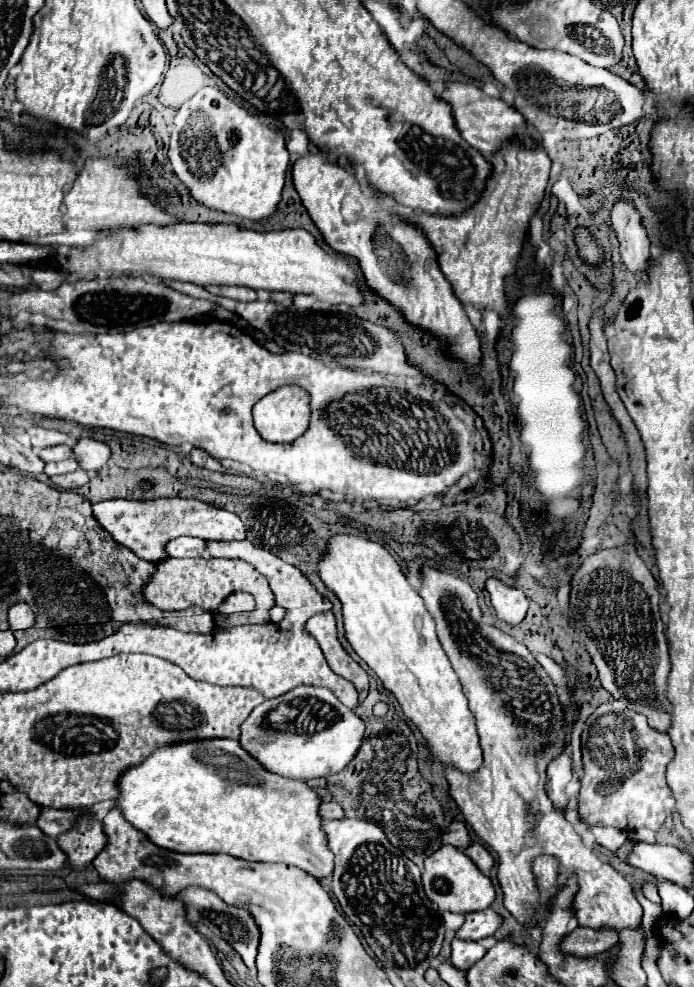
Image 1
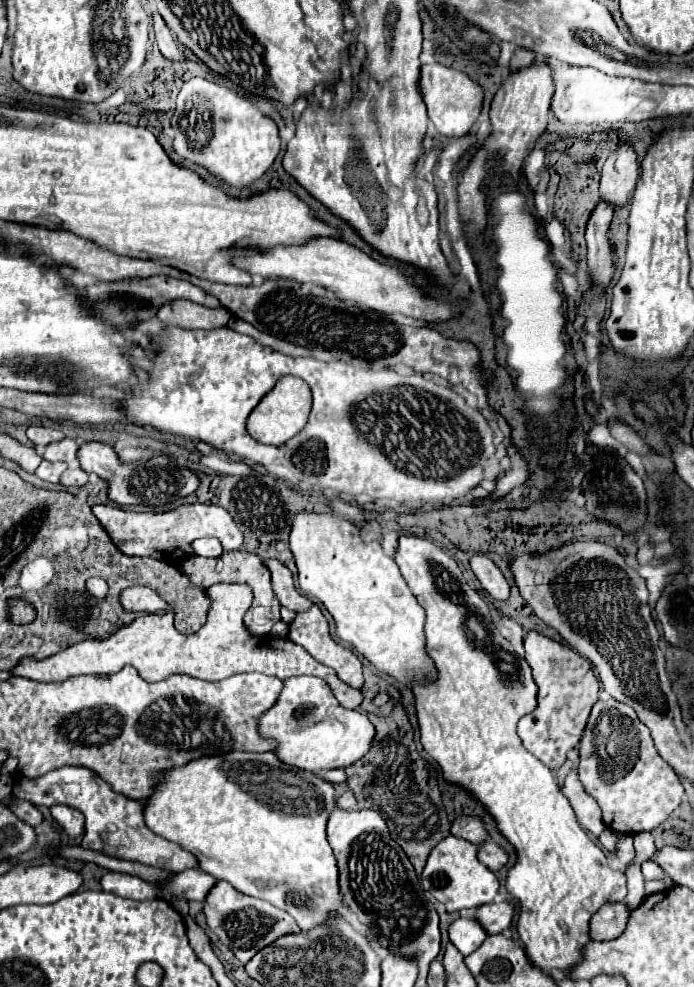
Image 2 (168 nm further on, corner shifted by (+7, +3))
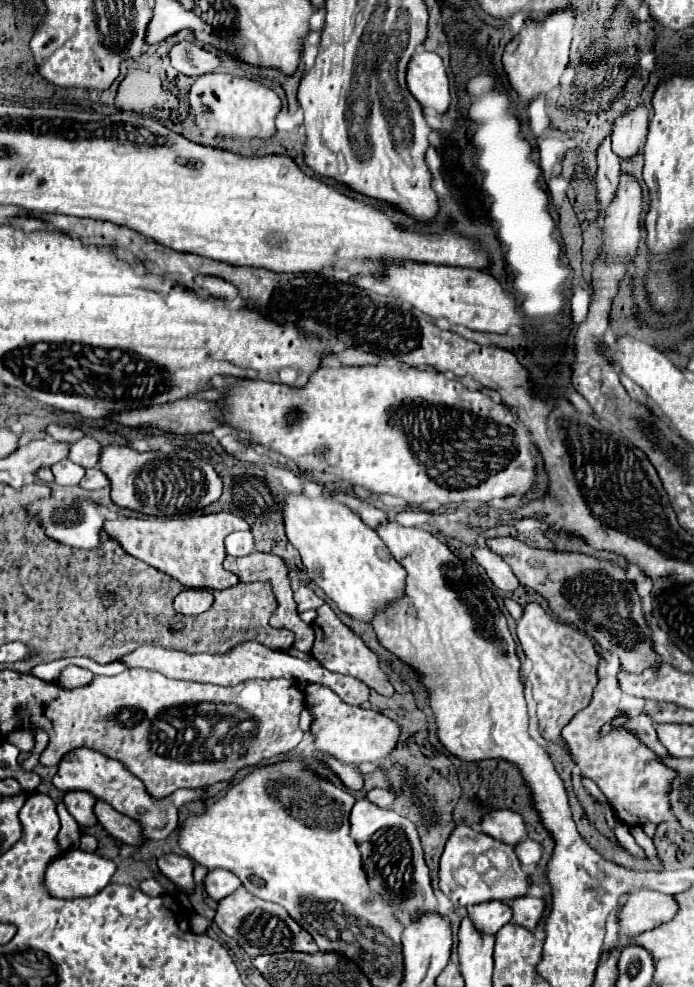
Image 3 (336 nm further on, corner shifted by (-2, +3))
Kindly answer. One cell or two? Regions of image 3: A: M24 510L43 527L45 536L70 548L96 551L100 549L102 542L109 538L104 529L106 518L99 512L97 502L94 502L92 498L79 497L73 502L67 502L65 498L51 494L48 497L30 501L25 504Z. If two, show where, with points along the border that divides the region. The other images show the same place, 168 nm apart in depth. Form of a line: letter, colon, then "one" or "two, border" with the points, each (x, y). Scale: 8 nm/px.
A: one

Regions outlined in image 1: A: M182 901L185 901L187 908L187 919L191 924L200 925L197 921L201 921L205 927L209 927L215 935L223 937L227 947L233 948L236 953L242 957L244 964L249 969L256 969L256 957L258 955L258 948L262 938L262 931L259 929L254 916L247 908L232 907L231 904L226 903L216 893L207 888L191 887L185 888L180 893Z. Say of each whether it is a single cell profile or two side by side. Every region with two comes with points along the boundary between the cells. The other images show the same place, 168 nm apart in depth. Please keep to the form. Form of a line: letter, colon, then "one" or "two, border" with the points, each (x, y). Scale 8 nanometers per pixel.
A: one

